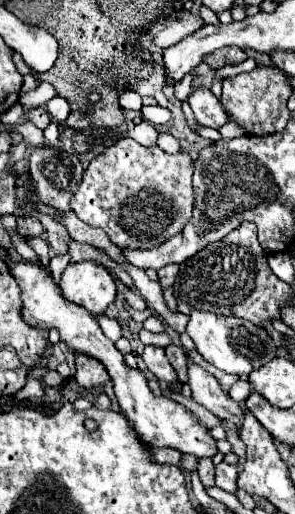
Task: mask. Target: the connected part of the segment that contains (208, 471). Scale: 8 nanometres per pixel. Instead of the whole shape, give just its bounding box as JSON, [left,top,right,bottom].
[198,458,214,488]

